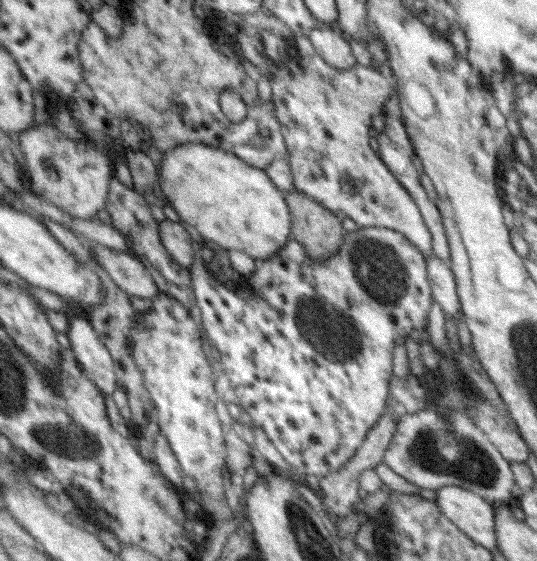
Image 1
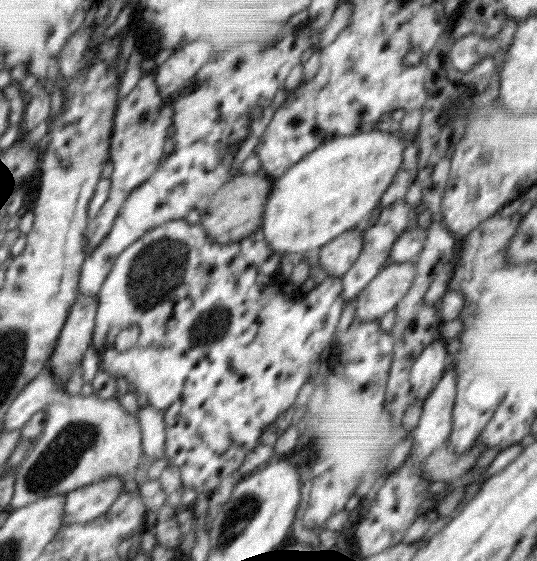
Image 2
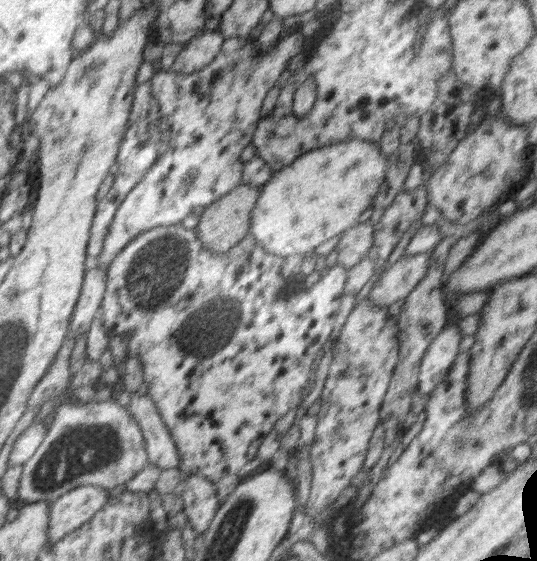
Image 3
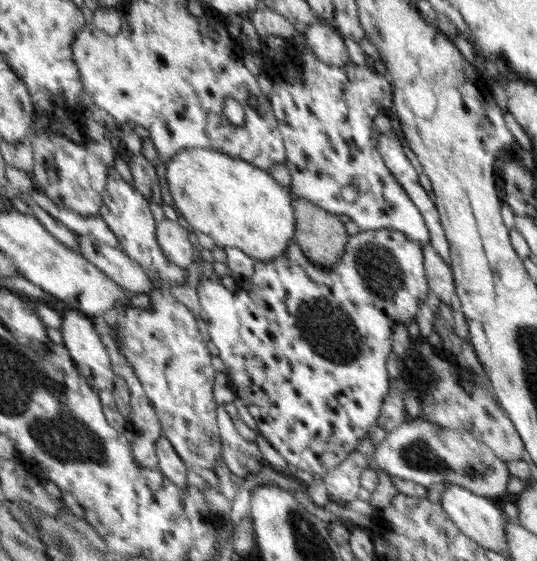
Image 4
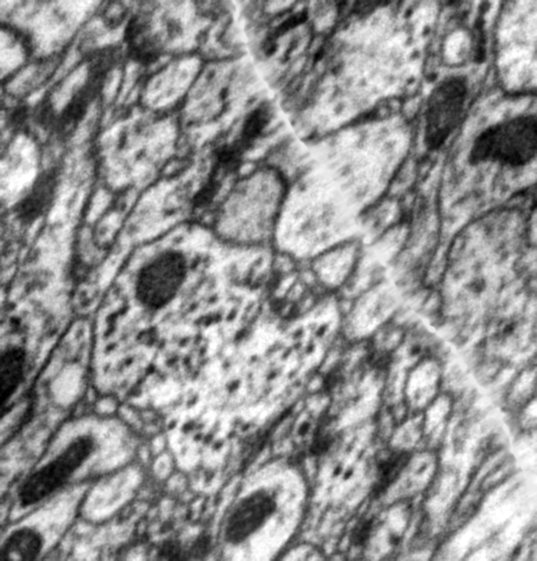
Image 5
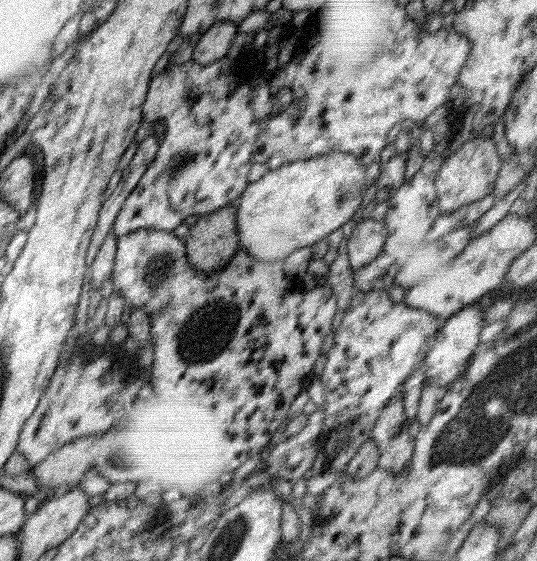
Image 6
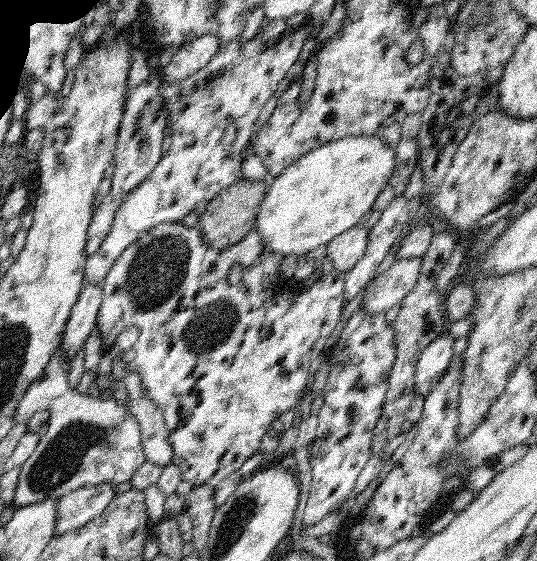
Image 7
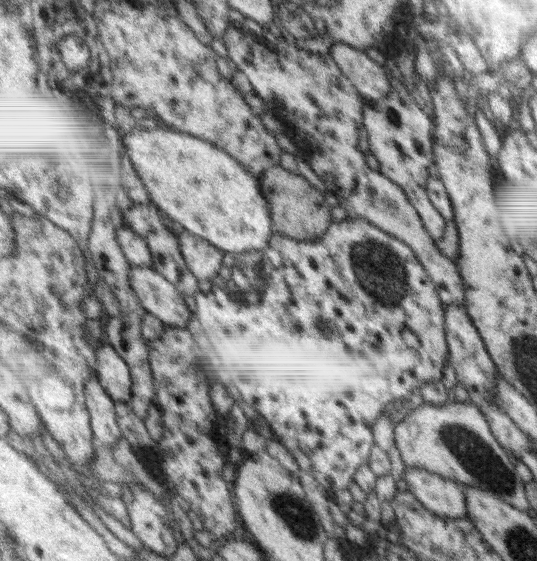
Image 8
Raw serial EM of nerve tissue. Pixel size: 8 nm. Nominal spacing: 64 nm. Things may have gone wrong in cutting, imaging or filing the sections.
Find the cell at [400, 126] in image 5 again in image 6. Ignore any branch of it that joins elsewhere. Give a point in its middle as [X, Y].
[293, 207]

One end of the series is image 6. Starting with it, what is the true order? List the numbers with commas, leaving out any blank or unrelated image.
6, 4, 1, 3, 7, 2, 8, 5

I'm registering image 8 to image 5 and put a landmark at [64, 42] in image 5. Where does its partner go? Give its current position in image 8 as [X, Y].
[476, 35]

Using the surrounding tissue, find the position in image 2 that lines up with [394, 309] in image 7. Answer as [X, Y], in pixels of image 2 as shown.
[394, 309]

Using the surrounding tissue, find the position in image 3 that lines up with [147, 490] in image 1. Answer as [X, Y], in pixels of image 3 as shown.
[389, 490]

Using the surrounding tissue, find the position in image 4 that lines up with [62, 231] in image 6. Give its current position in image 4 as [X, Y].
[474, 231]

